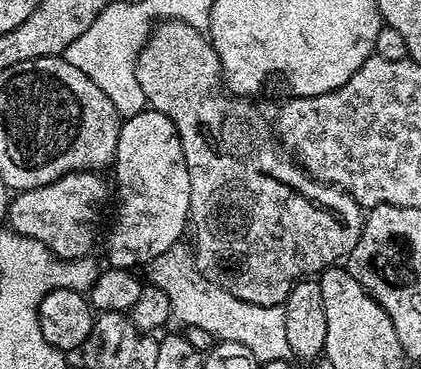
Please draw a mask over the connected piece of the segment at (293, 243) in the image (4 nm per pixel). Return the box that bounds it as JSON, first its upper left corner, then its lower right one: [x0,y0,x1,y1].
[137,20,363,306]

